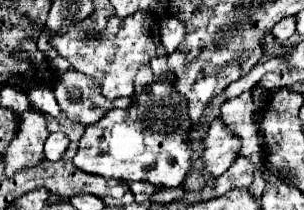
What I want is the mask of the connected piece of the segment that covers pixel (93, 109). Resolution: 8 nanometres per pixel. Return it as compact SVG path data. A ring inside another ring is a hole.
M70 69L64 75L60 75L56 87L54 87L54 95L56 101L60 105L60 109L72 119L78 121L82 125L90 125L96 123L106 111L120 107L126 109L130 107L130 97L126 99L106 99L102 95L102 89L98 87L98 83L94 83L94 79Z

